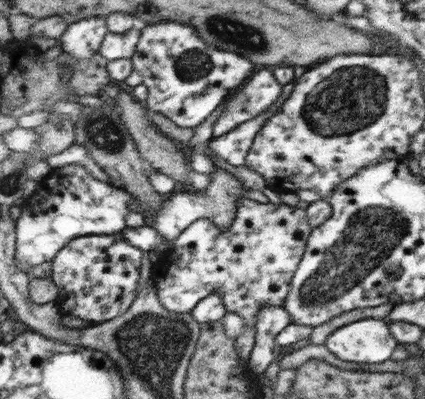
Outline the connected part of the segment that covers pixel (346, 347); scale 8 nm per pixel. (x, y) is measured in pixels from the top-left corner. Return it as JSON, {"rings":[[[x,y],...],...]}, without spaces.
{"rings":[[[366,318],[341,326],[325,345],[339,360],[378,364],[390,359],[397,343],[384,319]]]}

